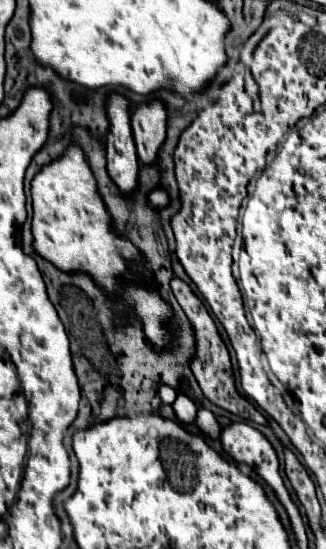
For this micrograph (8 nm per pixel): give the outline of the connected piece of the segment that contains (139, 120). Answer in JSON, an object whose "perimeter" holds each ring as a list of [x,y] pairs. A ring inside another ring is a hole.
{"perimeter":[[[162,100],[138,104],[132,114],[132,132],[140,162],[154,162],[166,138],[166,106]]]}

